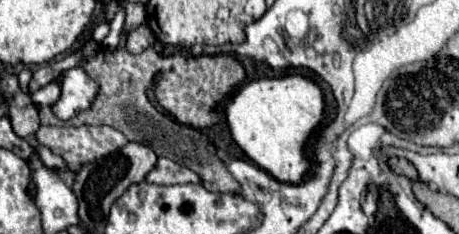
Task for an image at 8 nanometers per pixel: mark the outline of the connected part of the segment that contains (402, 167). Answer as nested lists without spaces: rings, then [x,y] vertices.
[[[392,157],[392,159],[390,159],[390,167],[392,167],[392,171],[394,171],[394,173],[406,175],[406,177],[410,177],[412,181],[416,181],[416,169],[414,169],[408,161],[402,161],[402,159]]]

